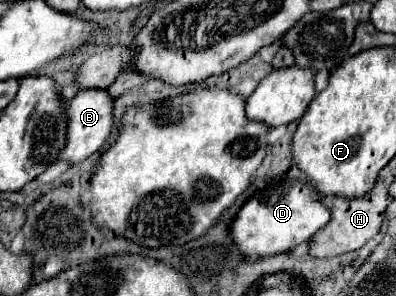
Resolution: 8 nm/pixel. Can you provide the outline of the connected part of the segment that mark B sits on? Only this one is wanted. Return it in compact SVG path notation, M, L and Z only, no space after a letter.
M84 89L76 93L76 97L68 103L68 137L64 149L60 149L58 153L60 161L68 161L72 165L80 163L104 145L106 137L114 127L112 103L114 99L104 89Z

